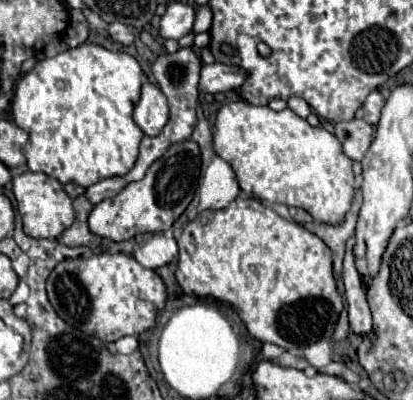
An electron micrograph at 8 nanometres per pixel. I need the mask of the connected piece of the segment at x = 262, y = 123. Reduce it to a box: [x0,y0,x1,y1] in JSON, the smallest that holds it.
[213,101,355,223]

